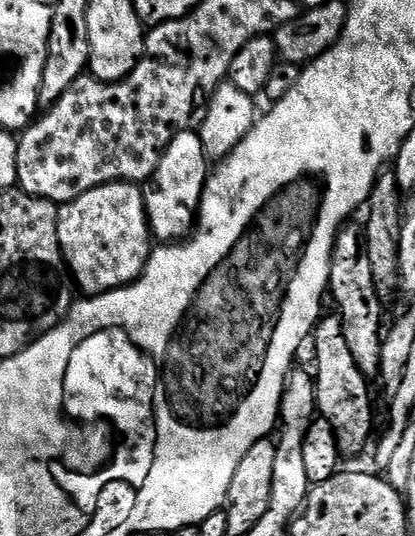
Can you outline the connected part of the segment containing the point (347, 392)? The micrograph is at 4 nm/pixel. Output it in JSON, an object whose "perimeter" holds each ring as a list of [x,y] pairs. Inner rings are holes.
{"perimeter":[[[328,314],[320,318],[312,333],[313,344],[316,350],[314,379],[317,411],[321,419],[328,421],[332,426],[337,437],[339,453],[343,457],[354,456],[365,448],[372,434],[374,414],[368,390],[369,381],[352,358],[340,316]]]}

